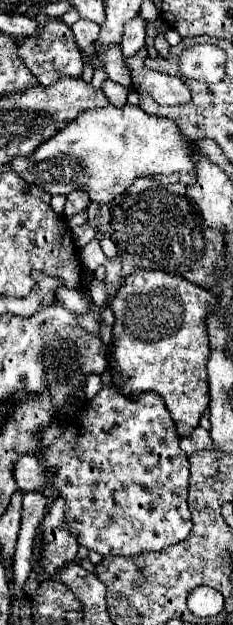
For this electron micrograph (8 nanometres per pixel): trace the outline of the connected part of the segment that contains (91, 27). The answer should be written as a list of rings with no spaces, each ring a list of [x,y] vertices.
[[[80,18],[78,22],[72,24],[72,32],[74,32],[74,36],[76,36],[78,46],[84,48],[84,52],[88,54],[88,58],[94,58],[94,56],[96,56],[94,44],[96,44],[96,38],[98,38],[100,26],[98,26],[96,22],[90,22],[90,20]]]

